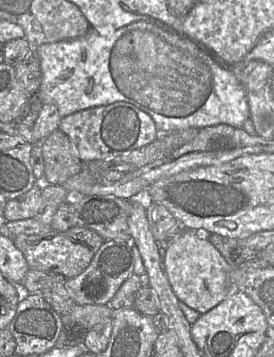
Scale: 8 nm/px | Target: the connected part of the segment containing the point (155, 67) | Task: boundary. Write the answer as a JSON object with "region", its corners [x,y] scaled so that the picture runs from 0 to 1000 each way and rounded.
{"region":[[[496,59],[416,87],[376,81],[328,73],[299,104],[124,134],[153,210],[135,266],[157,291],[201,294],[226,331],[321,303],[445,283],[544,319],[580,373],[832,347],[883,356],[905,375],[934,375],[891,241],[847,193],[803,179],[741,132],[558,59]]]}

